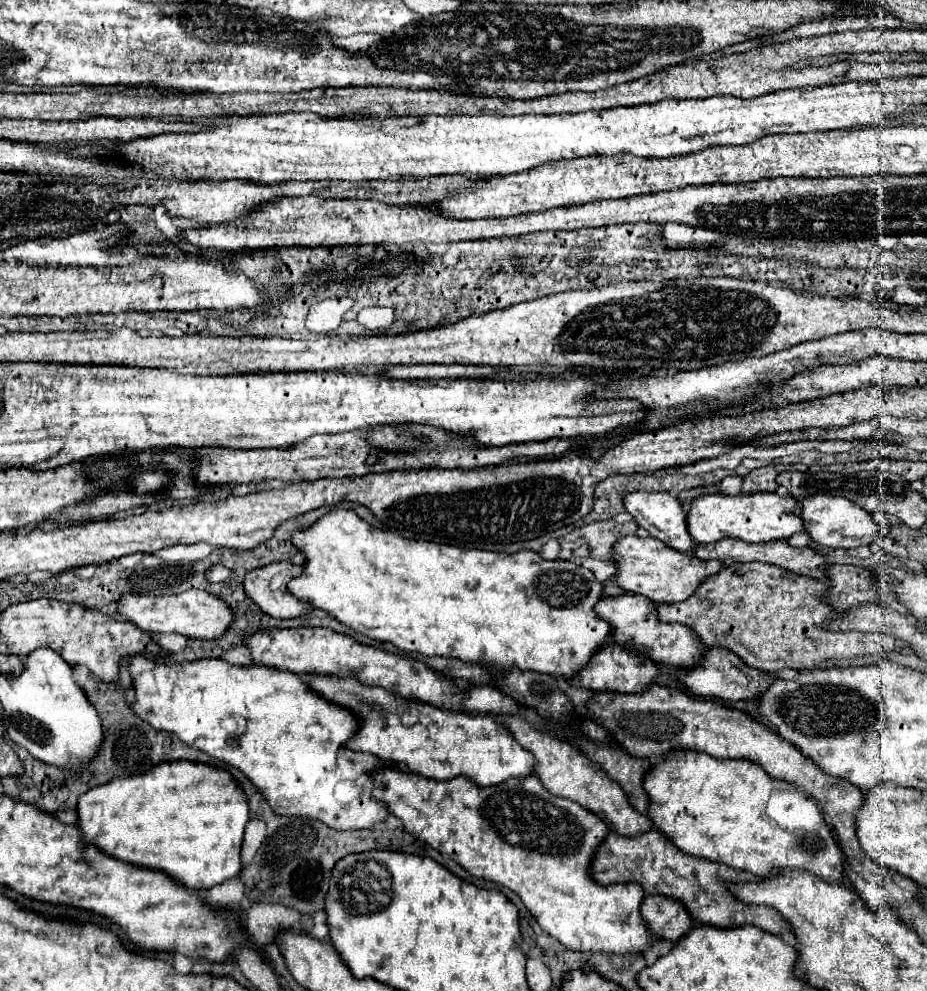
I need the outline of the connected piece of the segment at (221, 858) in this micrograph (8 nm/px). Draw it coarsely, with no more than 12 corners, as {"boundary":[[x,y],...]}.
{"boundary":[[160,763],[78,797],[84,843],[210,889],[250,819],[224,769]]}

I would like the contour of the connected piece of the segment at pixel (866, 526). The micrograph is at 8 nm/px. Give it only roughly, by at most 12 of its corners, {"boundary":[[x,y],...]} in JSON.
{"boundary":[[846,497],[800,501],[806,535],[820,547],[872,545],[876,523]]}

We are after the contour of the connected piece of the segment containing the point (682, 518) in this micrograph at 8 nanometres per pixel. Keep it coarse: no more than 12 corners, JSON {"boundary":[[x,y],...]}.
{"boundary":[[634,491],[624,507],[638,527],[690,553],[686,511],[672,493]]}

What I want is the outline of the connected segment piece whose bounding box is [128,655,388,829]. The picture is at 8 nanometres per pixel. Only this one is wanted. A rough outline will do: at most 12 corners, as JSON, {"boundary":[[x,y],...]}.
{"boundary":[[128,659],[128,705],[332,829],[388,817],[374,755],[290,671]]}

